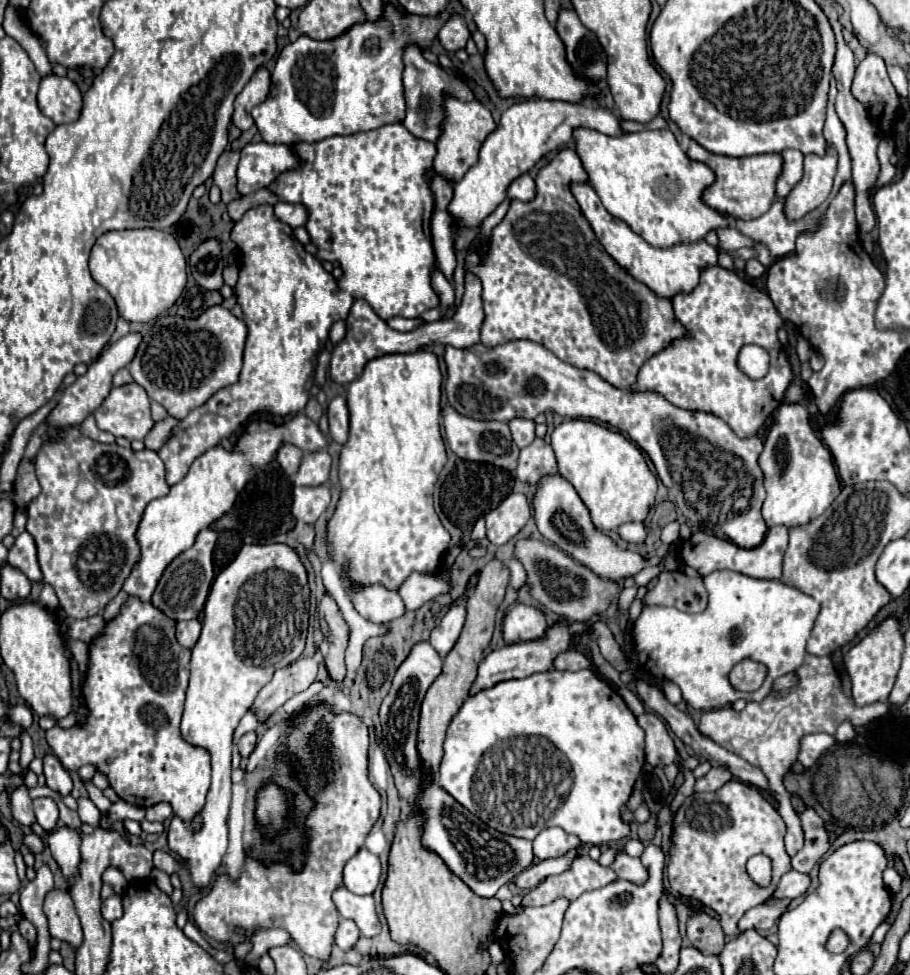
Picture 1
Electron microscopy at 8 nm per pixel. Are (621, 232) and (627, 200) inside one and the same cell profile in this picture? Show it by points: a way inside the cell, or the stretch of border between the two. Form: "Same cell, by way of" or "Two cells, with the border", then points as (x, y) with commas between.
Two cells, with the border (588, 182), (601, 198), (605, 209), (611, 215), (617, 217), (617, 219), (625, 221), (647, 243), (660, 248), (675, 245)

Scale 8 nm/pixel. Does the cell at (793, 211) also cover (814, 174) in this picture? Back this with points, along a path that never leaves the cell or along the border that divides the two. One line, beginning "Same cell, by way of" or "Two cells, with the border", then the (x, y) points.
Same cell, by way of (808, 193)

